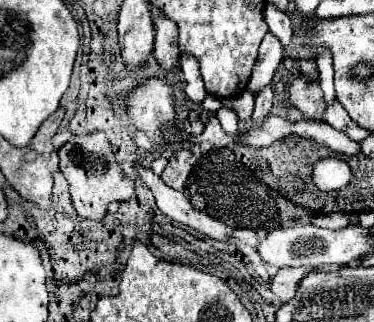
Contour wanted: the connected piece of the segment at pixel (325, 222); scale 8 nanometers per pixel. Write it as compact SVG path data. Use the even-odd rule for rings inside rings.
M332 212L332 214L318 214L314 216L314 222L322 228L332 228L332 230L342 230L346 226L350 226L350 218L346 212Z

